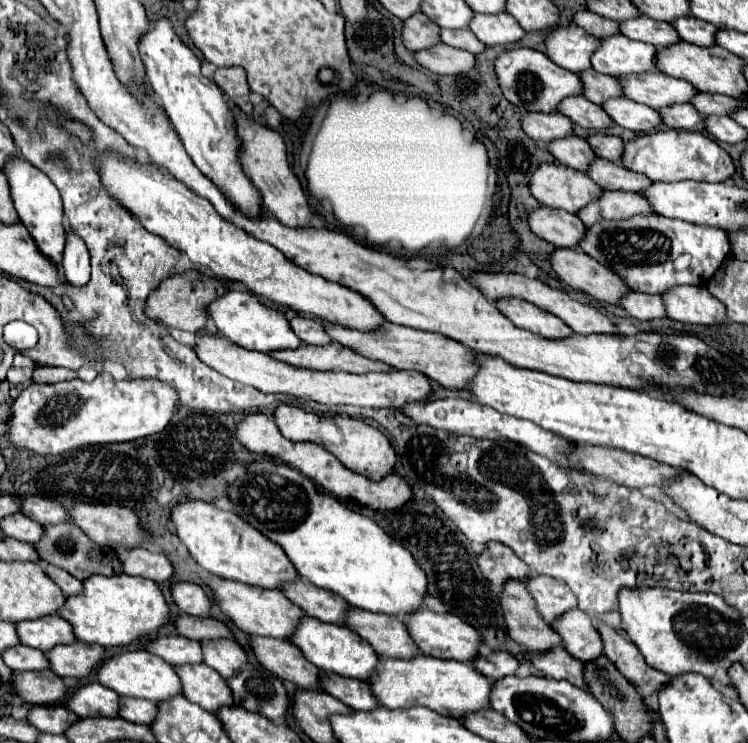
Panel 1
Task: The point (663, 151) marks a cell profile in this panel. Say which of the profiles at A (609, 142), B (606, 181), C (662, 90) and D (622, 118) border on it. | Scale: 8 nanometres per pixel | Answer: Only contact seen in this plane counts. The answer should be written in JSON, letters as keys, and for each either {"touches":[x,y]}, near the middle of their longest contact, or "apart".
{"A":{"touches":[623,152]},"B":{"touches":[637,171]},"C":"apart","D":{"touches":[650,132]}}

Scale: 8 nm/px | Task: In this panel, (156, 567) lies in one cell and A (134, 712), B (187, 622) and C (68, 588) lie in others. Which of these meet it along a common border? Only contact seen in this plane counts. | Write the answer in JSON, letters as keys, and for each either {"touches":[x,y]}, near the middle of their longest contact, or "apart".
{"A":"apart","B":"apart","C":"apart"}

